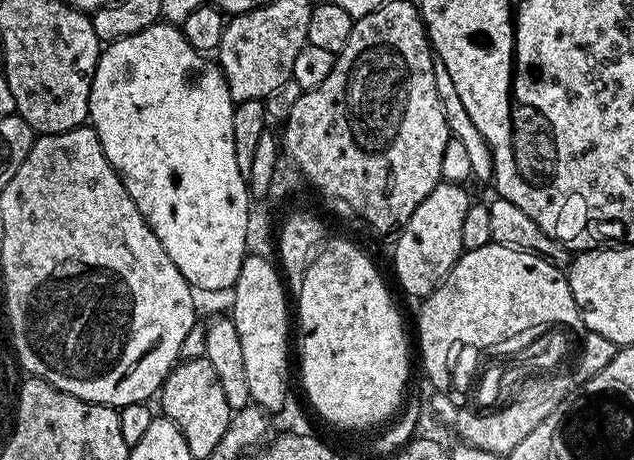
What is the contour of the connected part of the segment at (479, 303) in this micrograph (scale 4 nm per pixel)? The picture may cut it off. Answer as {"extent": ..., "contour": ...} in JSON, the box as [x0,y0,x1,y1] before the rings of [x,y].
{"extent":[416,241,584,392],"contour":[[[492,241],[486,244],[486,248],[474,248],[473,250],[464,250],[459,260],[454,264],[454,268],[450,268],[450,272],[444,277],[440,287],[433,294],[429,294],[427,298],[419,303],[420,315],[416,318],[416,334],[420,337],[420,358],[424,361],[424,370],[428,373],[428,378],[432,381],[432,390],[436,392],[444,392],[448,386],[448,360],[452,348],[460,348],[463,342],[500,342],[500,338],[508,338],[508,334],[516,334],[516,330],[528,330],[531,326],[536,326],[536,322],[572,322],[572,326],[584,326],[584,321],[580,315],[578,304],[574,300],[574,292],[570,292],[570,284],[565,271],[560,270],[554,264],[550,264],[546,260],[542,260],[542,256],[534,256],[525,250],[519,250],[513,246],[503,246]]]}

